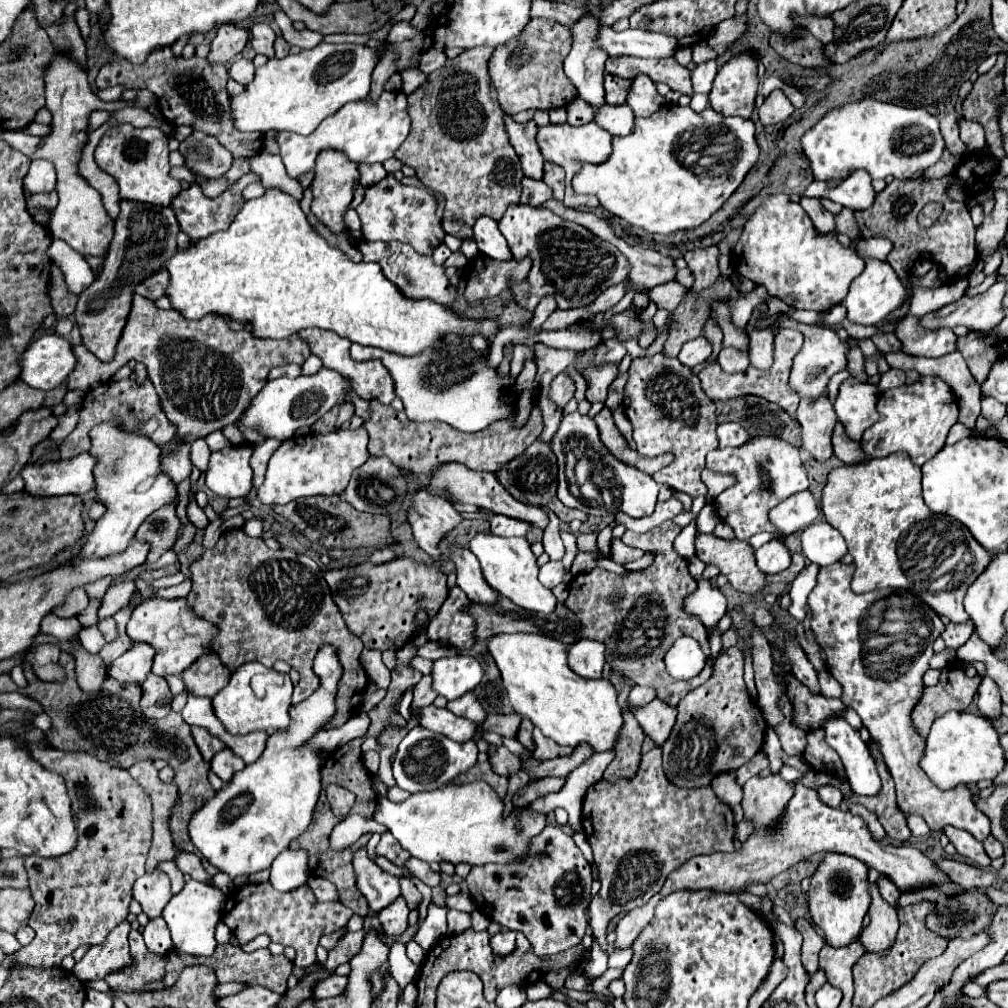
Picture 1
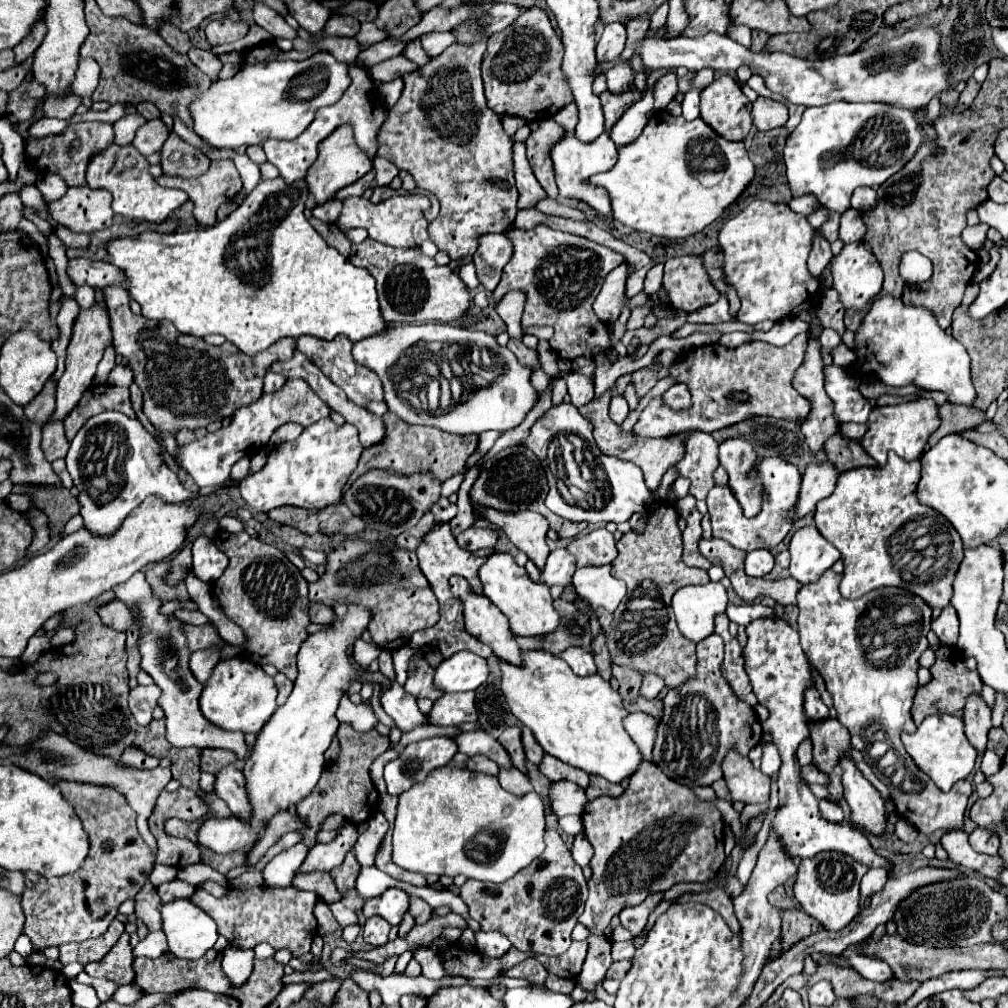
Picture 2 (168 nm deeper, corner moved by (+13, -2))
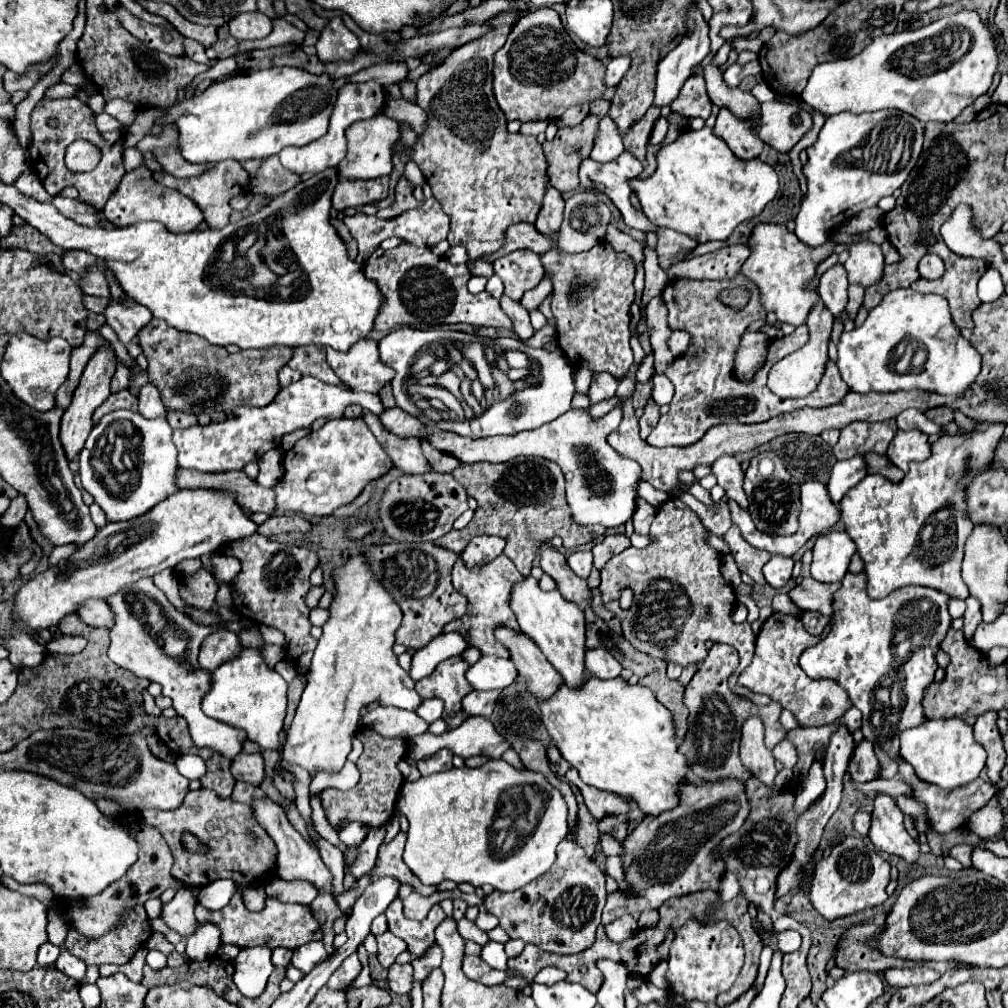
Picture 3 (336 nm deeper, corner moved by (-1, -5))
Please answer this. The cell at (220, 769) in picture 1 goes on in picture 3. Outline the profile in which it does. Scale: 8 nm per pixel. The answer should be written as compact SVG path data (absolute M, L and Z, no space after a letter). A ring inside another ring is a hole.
M270 797L252 799L250 801L250 807L252 807L252 813L254 813L256 821L260 823L260 827L276 843L276 849L278 849L278 875L280 875L280 879L288 879L288 881L304 879L304 881L310 881L312 885L316 885L318 891L332 893L332 875L326 869L326 865L322 863L320 853L308 841L304 841L304 837L292 827L292 823L286 817L286 811L276 801L272 801Z

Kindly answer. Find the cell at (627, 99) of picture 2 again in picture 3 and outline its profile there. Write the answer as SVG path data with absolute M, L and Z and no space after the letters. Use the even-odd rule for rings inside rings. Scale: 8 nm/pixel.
M652 105L646 115L642 119L638 119L624 135L622 135L622 141L624 141L624 147L628 153L632 153L634 157L638 157L640 161L644 161L644 155L646 155L646 145L648 145L648 137L650 137L650 131L652 131L652 125L654 121L660 117L660 107Z

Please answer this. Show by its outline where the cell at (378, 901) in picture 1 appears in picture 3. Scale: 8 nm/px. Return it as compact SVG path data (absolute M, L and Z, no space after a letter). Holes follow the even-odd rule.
M394 899L390 903L390 907L386 909L388 929L408 943L408 949L410 949L412 957L422 955L434 943L436 923L440 923L440 919L444 919L444 917L446 915L444 915L444 911L442 911L442 907L438 903L430 909L430 913L428 913L428 917L424 921L406 919L402 915L402 901L400 899Z

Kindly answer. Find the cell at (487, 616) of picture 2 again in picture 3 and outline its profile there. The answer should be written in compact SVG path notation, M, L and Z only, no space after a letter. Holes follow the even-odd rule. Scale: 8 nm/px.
M500 625L494 629L494 637L510 651L510 659L516 665L518 673L526 679L528 691L538 697L550 697L558 685L564 681L562 675L550 665L540 647L522 631Z

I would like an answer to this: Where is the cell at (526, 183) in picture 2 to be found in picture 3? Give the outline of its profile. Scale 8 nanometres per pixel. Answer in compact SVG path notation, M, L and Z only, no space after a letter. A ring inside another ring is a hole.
M548 183L546 193L544 193L544 201L542 201L542 209L540 209L538 219L536 219L536 229L542 231L542 233L558 231L560 223L562 223L562 213L564 213L564 199Z

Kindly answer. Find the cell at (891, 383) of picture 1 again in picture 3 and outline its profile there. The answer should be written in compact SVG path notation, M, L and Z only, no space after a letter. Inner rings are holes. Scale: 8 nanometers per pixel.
M896 289L890 291L868 315L862 327L852 329L850 333L842 333L842 339L838 343L838 369L842 373L842 379L846 385L856 391L856 393L870 393L870 391L880 391L880 393L892 393L892 391L910 391L910 389L920 389L920 391L932 391L938 395L952 395L952 397L962 397L972 383L976 381L980 369L982 369L982 355L970 345L960 335L960 329L954 325L948 309L948 301L940 299L940 295L924 295L916 293L912 289ZM902 341L918 341L926 351L928 359L924 363L922 371L912 371L912 373L898 373L894 369L894 351Z

